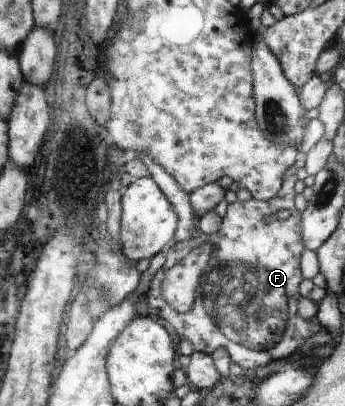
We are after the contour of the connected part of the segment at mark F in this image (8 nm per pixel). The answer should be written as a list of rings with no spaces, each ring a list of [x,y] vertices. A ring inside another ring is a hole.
[[[295,168],[285,175],[284,184],[280,192],[269,201],[250,199],[248,202],[236,201],[227,206],[226,214],[218,233],[207,235],[196,228],[187,241],[175,241],[174,246],[166,250],[164,266],[178,264],[193,248],[201,244],[211,245],[209,269],[202,278],[199,295],[196,297],[192,308],[185,313],[179,313],[172,308],[160,295],[161,272],[157,271],[151,280],[146,293],[147,311],[149,316],[164,318],[172,324],[180,339],[188,339],[193,344],[194,350],[212,354],[217,348],[225,348],[231,361],[245,369],[263,367],[274,360],[289,360],[289,357],[300,348],[310,336],[319,332],[321,324],[318,317],[306,320],[297,312],[297,302],[300,300],[298,286],[303,280],[299,260],[305,249],[301,237],[301,213],[294,207],[294,183],[301,174]],[[280,210],[289,210],[290,216],[277,219]]]

